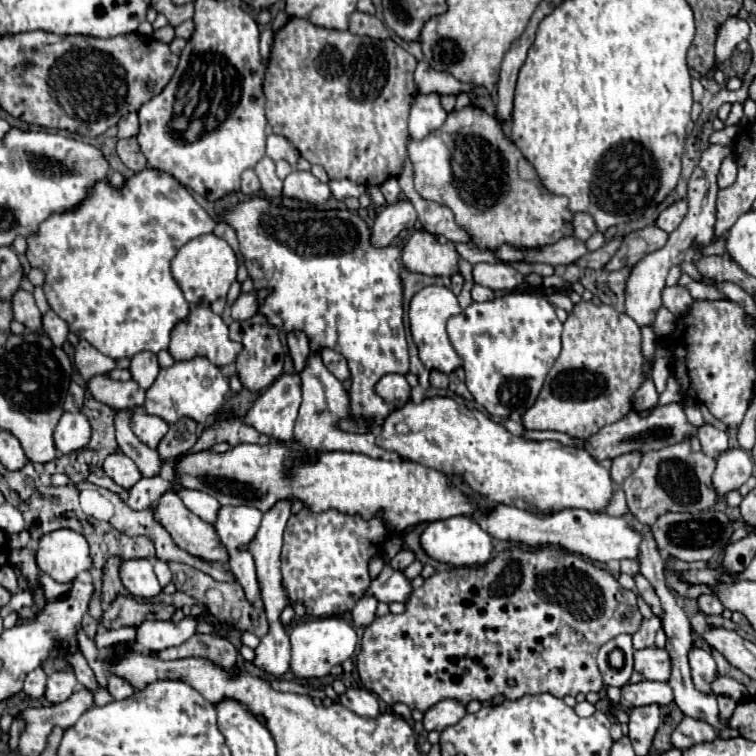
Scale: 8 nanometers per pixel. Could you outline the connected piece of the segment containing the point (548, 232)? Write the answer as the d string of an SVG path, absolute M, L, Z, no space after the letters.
M465 106L461 110L449 112L441 128L433 130L423 140L413 140L409 144L409 158L411 158L413 172L415 172L415 190L425 200L451 208L459 226L463 226L471 234L471 240L473 240L471 244L481 250L491 250L495 246L501 246L503 242L511 246L519 246L519 248L539 248L539 246L553 244L565 236L571 236L573 234L573 226L571 226L573 214L567 208L567 198L551 194L539 182L539 178L531 172L527 164L523 166L523 172L529 170L529 174L521 176L519 158L513 160L511 154L507 154L507 150L499 144L499 138L505 138L501 132L501 126L483 108Z

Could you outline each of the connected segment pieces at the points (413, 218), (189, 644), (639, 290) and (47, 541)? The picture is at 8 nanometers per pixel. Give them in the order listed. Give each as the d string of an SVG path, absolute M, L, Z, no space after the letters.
M399 200L385 206L371 228L371 240L375 246L389 246L393 238L403 230L411 230L417 222L417 212L409 200Z
M193 634L187 642L157 652L163 660L177 660L177 658L207 658L221 668L233 668L237 660L235 646L215 634Z
M711 144L703 156L701 162L697 164L697 168L691 174L689 180L689 192L687 192L687 200L689 200L689 212L683 218L683 222L679 224L677 230L673 230L669 234L669 240L663 248L647 254L643 260L639 260L627 280L627 290L625 290L625 312L643 328L643 326L651 326L655 322L655 314L661 308L661 290L665 288L665 278L669 274L669 268L675 264L681 264L687 254L693 254L697 248L707 246L713 242L715 238L715 200L717 200L717 172L719 166L723 162L725 156L729 156L731 148L721 146L721 144Z
M55 530L39 540L37 566L57 582L71 582L79 572L91 568L89 544L83 534Z

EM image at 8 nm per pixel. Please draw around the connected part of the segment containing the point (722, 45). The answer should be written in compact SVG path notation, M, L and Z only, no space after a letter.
M733 16L725 24L721 24L721 28L717 32L717 44L715 44L715 60L717 60L717 64L725 62L731 56L733 48L739 42L747 40L747 36L749 36L749 26L747 26L745 20L741 20L737 16Z

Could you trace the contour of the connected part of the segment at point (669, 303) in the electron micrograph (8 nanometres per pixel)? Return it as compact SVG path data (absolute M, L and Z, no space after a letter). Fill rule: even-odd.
M673 286L673 288L665 288L663 290L663 306L673 312L677 318L687 314L687 310L691 308L691 302L695 302L689 294L689 290L685 286Z

